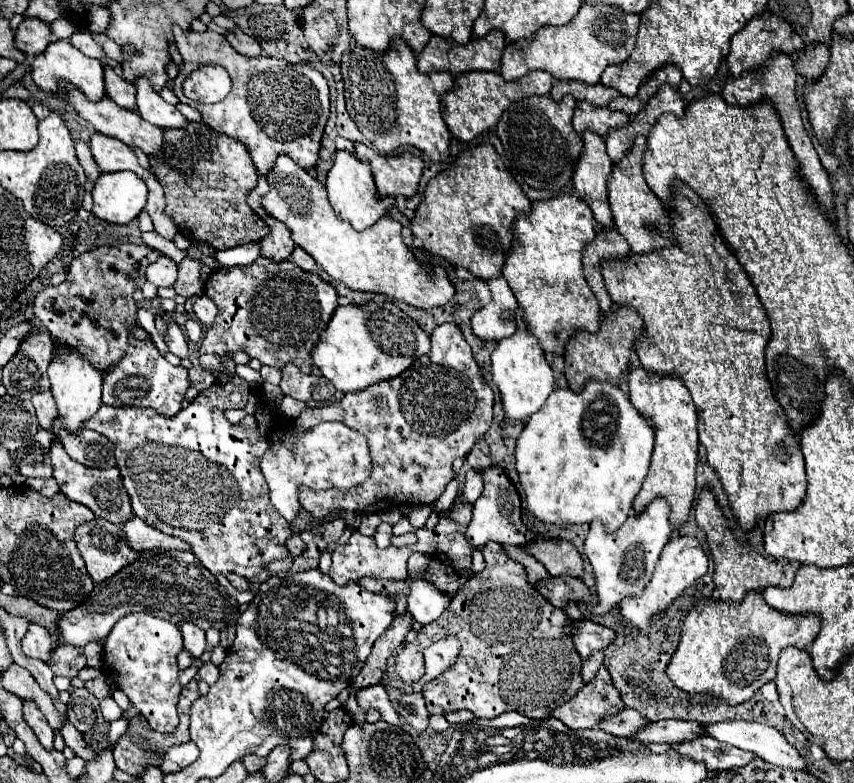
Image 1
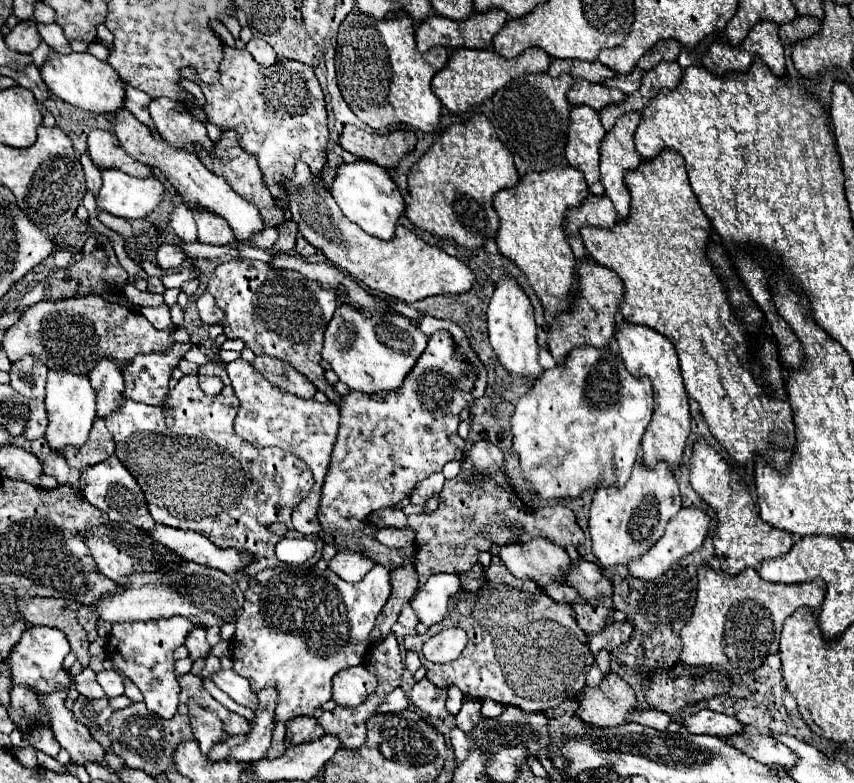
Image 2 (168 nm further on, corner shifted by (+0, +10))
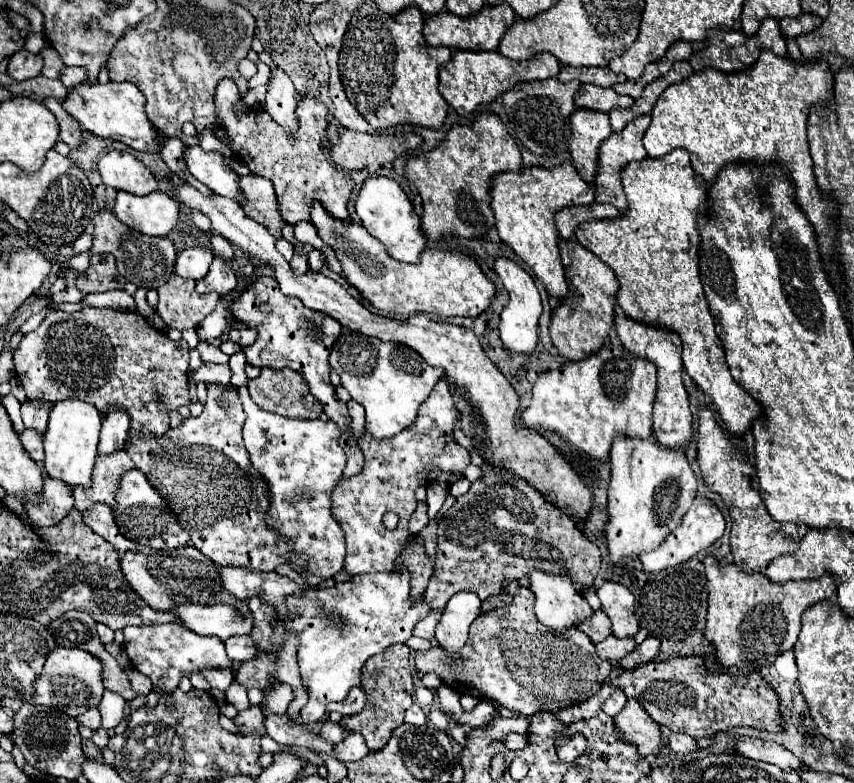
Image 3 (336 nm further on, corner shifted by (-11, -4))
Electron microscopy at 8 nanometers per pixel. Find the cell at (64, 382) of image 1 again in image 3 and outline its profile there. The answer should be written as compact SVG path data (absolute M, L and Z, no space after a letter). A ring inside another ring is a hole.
M61 400L51 408L49 424L43 436L43 448L45 448L45 472L65 482L67 486L91 486L93 476L93 464L97 458L97 442L99 442L99 428L101 428L101 414L95 410L95 406L89 406L87 402L79 400Z

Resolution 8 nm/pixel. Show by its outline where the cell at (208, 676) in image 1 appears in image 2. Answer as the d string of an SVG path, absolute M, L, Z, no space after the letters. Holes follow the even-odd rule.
M220 670L220 672L214 672L210 674L210 680L222 690L226 692L234 702L250 708L250 710L256 710L258 706L258 698L252 694L250 690L250 684L246 678L238 676L234 670Z

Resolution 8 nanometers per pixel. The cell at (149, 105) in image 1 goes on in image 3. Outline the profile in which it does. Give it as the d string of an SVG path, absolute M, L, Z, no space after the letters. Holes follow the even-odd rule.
M191 146L185 148L185 162L189 172L215 194L243 204L239 176L231 168L231 158L225 158L221 152L205 152L201 146Z

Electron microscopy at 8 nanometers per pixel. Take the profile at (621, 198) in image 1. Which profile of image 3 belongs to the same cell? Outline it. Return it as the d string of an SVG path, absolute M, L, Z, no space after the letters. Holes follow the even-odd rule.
M643 114L635 120L631 120L621 132L613 132L599 148L599 160L597 160L597 172L595 172L595 178L593 178L593 190L595 190L595 202L609 202L613 206L617 206L619 212L625 212L627 210L627 198L625 198L625 192L623 192L623 186L621 186L621 168L633 160L643 160L647 158L647 152L643 148L643 134L647 130L651 122L651 116L649 114Z

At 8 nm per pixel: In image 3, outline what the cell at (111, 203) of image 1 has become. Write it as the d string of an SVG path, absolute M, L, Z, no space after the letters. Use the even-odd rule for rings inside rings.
M155 190L147 196L117 192L115 216L129 228L147 236L167 236L179 218L179 204L167 192Z

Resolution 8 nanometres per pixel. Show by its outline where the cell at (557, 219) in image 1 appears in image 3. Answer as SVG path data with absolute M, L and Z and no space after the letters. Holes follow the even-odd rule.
M563 162L551 170L541 166L521 168L519 172L499 172L491 180L491 210L495 214L495 228L499 238L509 244L515 254L535 272L547 292L557 300L567 294L565 268L559 256L559 232L553 216L565 206L587 206L593 202L593 188L577 174L571 162Z

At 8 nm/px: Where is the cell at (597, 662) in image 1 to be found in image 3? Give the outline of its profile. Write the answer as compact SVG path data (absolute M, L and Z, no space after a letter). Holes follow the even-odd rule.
M615 690L615 692L613 692L613 694L603 702L601 710L603 710L605 714L609 714L609 716L615 716L617 712L623 710L625 702L627 702L627 696L623 694L623 690Z

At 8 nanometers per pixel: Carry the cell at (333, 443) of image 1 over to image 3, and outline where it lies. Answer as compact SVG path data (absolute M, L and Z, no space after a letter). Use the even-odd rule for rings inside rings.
M247 386L237 388L243 410L245 410L245 426L243 426L243 440L245 448L249 452L251 464L257 470L257 474L267 482L269 486L269 496L271 504L267 510L265 522L269 522L269 528L275 528L275 532L283 538L289 540L293 546L293 556L289 556L289 566L293 566L299 576L311 584L317 586L319 582L335 576L339 570L343 570L343 558L345 558L345 536L341 526L335 522L331 514L331 494L337 482L341 480L343 468L345 468L345 452L339 448L339 428L331 420L291 420L279 414L265 412L259 408L251 396Z

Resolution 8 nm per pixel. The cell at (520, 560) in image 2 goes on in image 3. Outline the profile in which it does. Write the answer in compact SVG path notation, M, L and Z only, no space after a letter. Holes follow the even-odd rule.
M541 570L529 574L531 592L535 594L537 620L553 630L577 628L579 622L591 618L593 610L581 598L567 576L549 576Z

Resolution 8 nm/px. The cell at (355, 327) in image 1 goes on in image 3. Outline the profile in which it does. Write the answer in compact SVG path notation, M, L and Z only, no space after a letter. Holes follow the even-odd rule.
M345 330L331 348L331 368L339 372L341 386L355 402L365 408L365 432L373 438L389 438L411 426L419 406L427 400L433 386L443 378L443 370L431 368L415 350L391 342L379 342Z

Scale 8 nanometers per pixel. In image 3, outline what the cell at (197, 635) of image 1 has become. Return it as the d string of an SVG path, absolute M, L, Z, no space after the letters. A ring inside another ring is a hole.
M203 670L203 676L211 684L211 688L217 688L225 692L233 684L233 670Z

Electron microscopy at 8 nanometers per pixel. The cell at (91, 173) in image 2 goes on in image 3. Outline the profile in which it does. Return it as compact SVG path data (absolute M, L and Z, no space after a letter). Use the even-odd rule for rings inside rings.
M99 210L93 216L93 254L109 252L117 260L117 270L119 274L127 280L133 282L135 286L143 286L147 290L157 290L167 282L167 278L173 274L175 268L175 248L169 238L155 238L155 236L143 236L137 230L131 230L123 222L115 218L113 212L109 210Z

